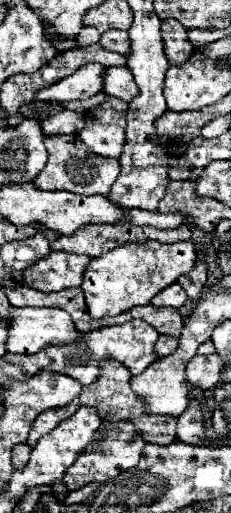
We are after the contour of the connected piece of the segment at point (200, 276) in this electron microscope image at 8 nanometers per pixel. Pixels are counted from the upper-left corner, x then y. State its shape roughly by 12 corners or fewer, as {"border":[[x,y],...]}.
{"border":[[198,259],[190,273],[178,283],[190,301],[200,301],[206,287],[206,265]]}

